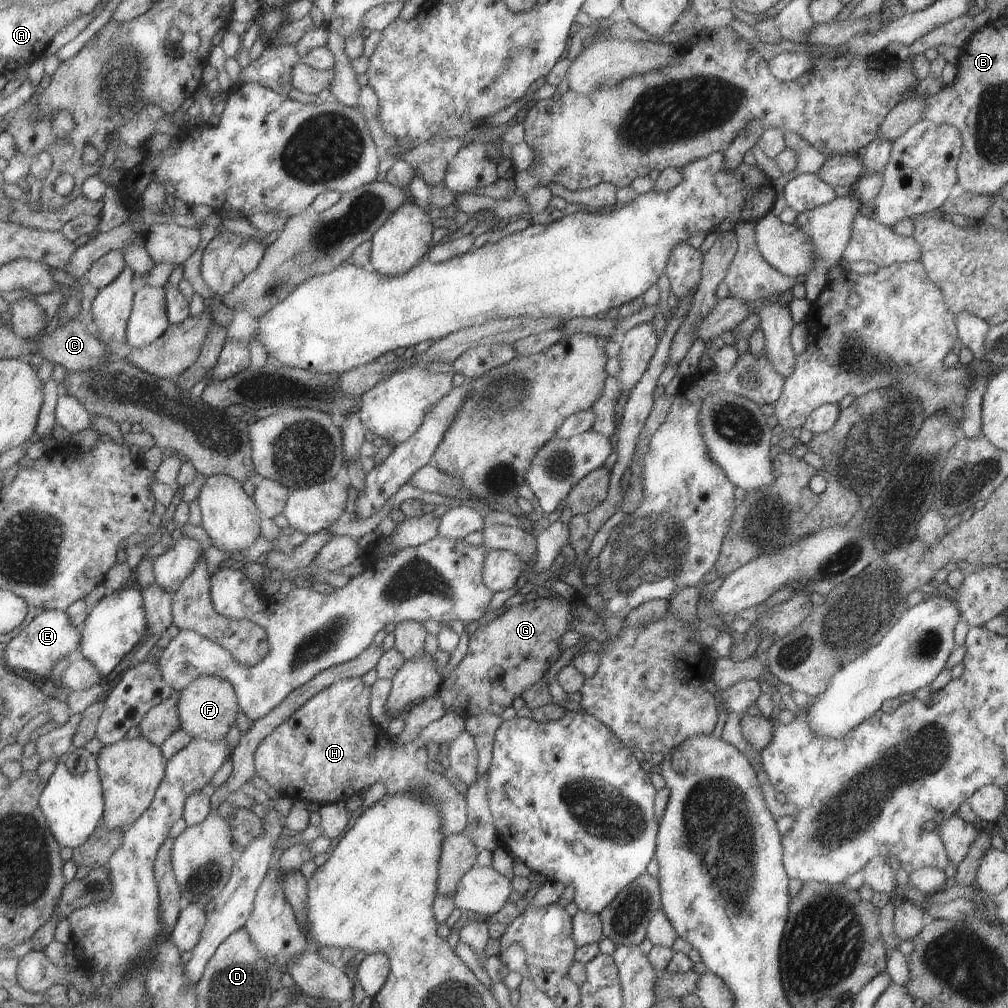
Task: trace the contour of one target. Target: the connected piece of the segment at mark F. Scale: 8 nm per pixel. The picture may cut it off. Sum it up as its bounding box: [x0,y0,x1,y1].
[177,676,239,742]

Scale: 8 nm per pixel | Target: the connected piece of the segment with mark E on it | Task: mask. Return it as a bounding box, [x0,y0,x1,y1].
[2,610,81,678]

